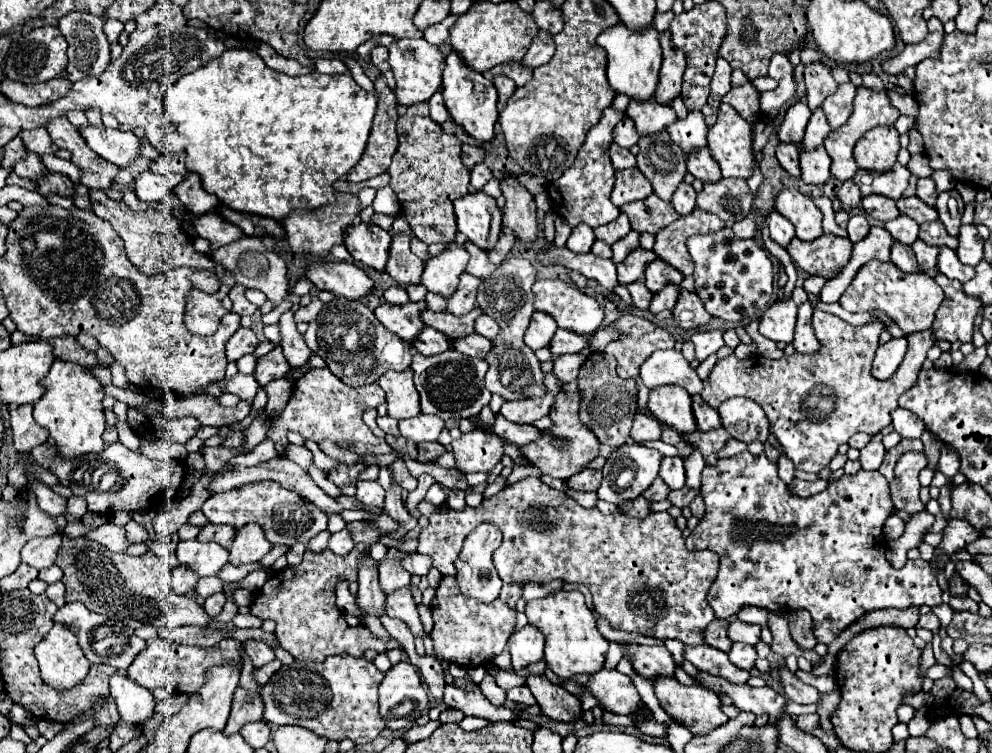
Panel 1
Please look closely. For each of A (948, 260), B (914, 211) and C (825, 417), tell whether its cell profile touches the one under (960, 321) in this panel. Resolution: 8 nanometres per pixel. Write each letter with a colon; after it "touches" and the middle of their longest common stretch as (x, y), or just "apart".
A: touches (950, 277)
B: apart
C: touches (933, 333)

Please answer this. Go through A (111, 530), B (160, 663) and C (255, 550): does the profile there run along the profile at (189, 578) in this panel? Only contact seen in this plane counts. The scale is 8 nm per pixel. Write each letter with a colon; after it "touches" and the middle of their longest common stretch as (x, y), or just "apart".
A: apart
B: apart
C: apart

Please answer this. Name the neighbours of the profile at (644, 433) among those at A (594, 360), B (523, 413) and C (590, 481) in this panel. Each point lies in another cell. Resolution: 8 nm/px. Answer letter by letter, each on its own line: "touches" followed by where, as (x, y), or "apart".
A: touches (631, 426)
B: apart
C: apart

